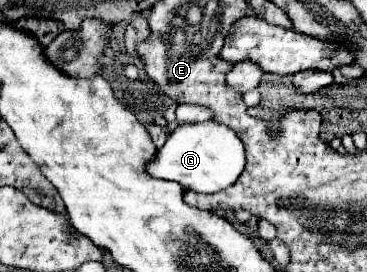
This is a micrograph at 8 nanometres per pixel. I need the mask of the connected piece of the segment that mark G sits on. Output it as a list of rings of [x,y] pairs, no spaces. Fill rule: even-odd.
[[[215,120],[197,124],[179,124],[167,138],[167,142],[157,150],[155,158],[145,164],[147,174],[163,180],[179,182],[183,188],[193,192],[213,194],[229,188],[237,176],[243,172],[245,152],[243,142],[237,134]]]

